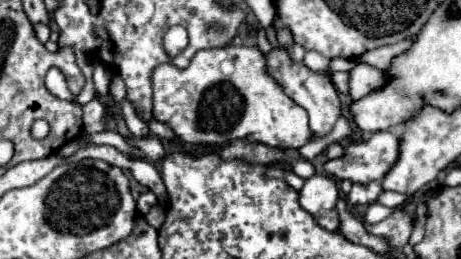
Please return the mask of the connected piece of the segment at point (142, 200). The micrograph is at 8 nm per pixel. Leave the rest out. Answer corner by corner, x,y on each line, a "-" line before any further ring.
147,190
147,192
143,192
143,194
137,198
137,212
139,212
141,216
145,216
145,214
149,212
149,208
155,206
155,204
157,204
155,194
153,194
151,190

